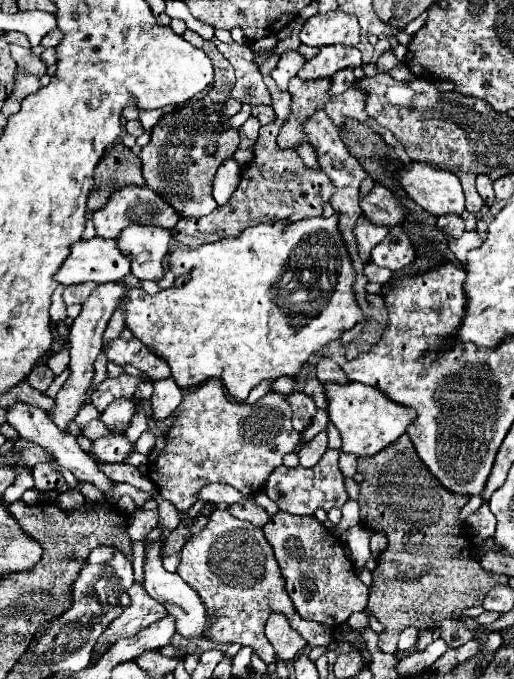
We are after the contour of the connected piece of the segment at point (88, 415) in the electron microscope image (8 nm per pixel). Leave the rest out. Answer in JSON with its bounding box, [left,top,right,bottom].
[74,403,100,433]

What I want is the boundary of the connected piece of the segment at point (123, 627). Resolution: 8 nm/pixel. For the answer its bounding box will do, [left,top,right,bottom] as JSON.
[94,583,166,655]

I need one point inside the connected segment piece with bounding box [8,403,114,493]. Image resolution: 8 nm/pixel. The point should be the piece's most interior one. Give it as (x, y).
(31, 422)

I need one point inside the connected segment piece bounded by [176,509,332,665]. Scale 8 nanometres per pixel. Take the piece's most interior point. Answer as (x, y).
(231, 566)

